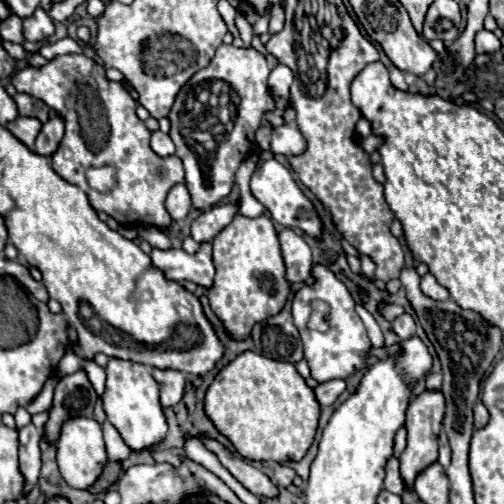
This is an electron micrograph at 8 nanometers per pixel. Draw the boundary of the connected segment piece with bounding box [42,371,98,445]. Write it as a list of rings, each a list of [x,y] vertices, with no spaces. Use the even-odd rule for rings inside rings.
[[[84,371],[66,375],[58,381],[54,391],[54,401],[48,411],[48,421],[44,425],[44,441],[50,445],[58,443],[62,425],[74,417],[92,417],[96,403],[96,391],[90,385]]]

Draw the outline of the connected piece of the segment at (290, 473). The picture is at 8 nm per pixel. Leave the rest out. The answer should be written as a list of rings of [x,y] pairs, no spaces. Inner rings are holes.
[[[274,465],[274,477],[276,477],[276,483],[278,485],[282,485],[282,487],[288,487],[288,485],[292,485],[292,481],[294,481],[294,477],[296,477],[296,471],[294,469],[290,469],[290,467],[286,467],[286,465]]]

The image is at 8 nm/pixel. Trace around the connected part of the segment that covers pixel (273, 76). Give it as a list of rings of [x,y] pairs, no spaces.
[[[280,63],[272,69],[268,83],[270,83],[270,89],[272,89],[274,95],[288,97],[288,91],[290,91],[290,85],[292,85],[292,71]]]

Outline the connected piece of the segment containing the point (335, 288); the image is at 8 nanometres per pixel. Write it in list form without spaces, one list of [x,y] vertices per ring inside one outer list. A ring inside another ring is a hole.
[[[316,265],[312,269],[312,275],[316,277],[316,283],[312,287],[304,285],[292,299],[292,317],[294,317],[294,323],[300,331],[300,337],[302,337],[302,343],[304,343],[304,357],[310,365],[310,373],[312,377],[318,381],[318,383],[324,383],[324,381],[332,381],[332,379],[346,379],[362,369],[366,369],[366,357],[372,349],[370,345],[370,339],[366,335],[366,327],[362,323],[362,319],[358,317],[358,313],[354,311],[356,303],[352,299],[352,295],[348,293],[346,285],[342,281],[338,281],[334,277],[334,273],[322,265]],[[312,301],[324,301],[328,303],[328,331],[312,331],[308,329],[308,319],[310,319],[310,313],[312,313]]]

